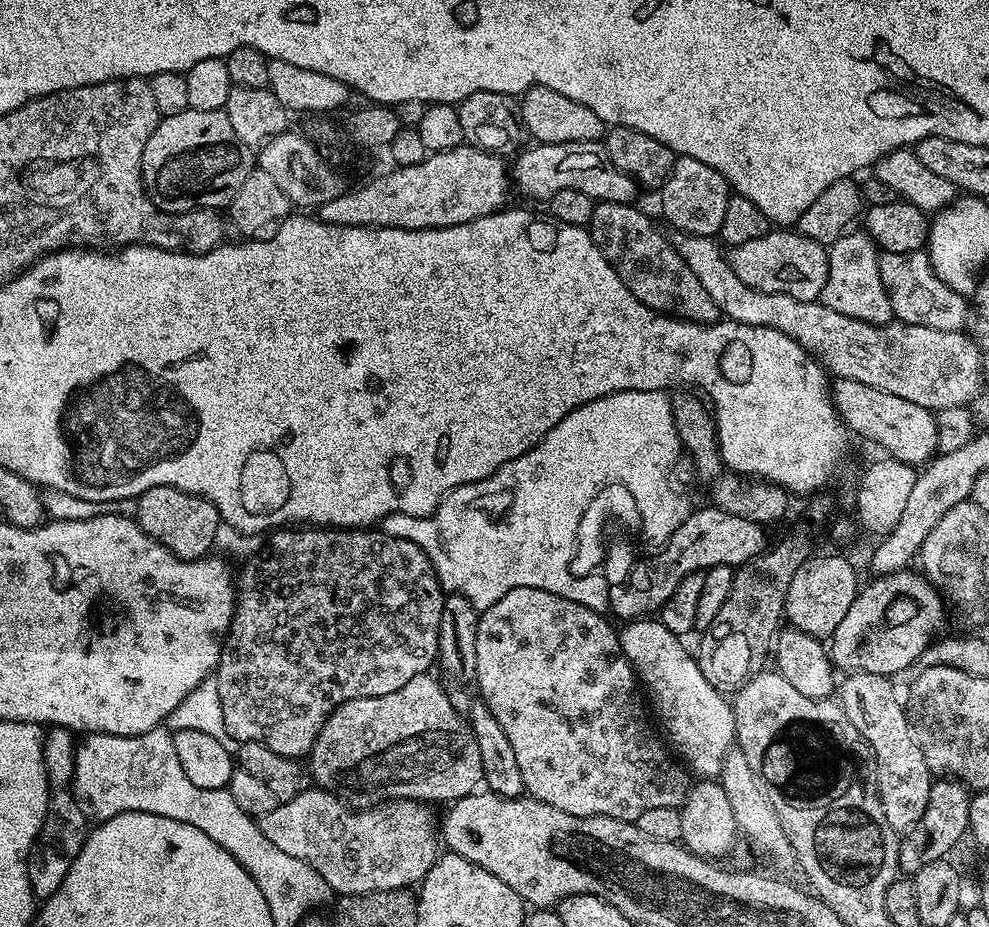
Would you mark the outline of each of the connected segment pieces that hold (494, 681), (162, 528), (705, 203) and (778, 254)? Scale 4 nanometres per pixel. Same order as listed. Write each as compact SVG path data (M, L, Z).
M522 586L502 594L494 606L480 612L474 681L474 687L480 691L479 699L506 732L522 772L524 791L533 800L546 802L566 814L603 816L604 804L600 804L600 800L604 800L604 796L600 796L600 792L604 792L604 784L600 784L600 772L614 766L614 770L610 770L608 796L612 796L612 790L616 790L616 800L636 800L636 808L632 810L636 812L636 817L655 807L682 806L680 840L683 847L695 856L716 858L712 856L722 855L738 837L734 811L719 779L697 779L697 784L688 792L690 782L687 769L674 756L670 756L671 751L657 732L653 719L652 722L650 720L650 706L657 699L654 695L647 692L638 695L636 722L622 726L626 732L616 734L616 744L612 742L612 720L628 720L624 712L632 712L632 704L628 704L628 700L632 700L632 691L638 688L638 677L632 671L632 663L624 656L617 625L604 615L603 611L588 608L585 604L541 588Z
M154 486L135 497L136 515L140 529L154 538L166 550L183 560L201 560L213 551L215 535L222 522L218 510L205 496L195 496L174 486Z
M677 156L666 182L658 190L665 218L676 232L687 232L690 236L715 237L719 233L729 195L726 178L722 178L714 166L706 166L706 162L698 162L698 158L689 156Z
M769 230L762 238L754 238L754 242L742 242L735 245L727 253L728 265L746 282L746 286L759 288L762 292L777 292L778 294L790 294L799 300L819 301L822 294L822 286L826 286L828 277L828 248L809 236L803 236L798 230Z

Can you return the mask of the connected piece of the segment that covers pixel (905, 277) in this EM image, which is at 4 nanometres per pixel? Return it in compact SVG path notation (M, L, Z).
M927 251L906 252L894 254L893 252L880 252L880 277L884 288L888 291L892 315L901 324L913 324L914 326L934 326L934 330L950 330L951 332L961 331L970 320L970 304L965 297L950 289L938 274L934 272L931 262L928 259Z

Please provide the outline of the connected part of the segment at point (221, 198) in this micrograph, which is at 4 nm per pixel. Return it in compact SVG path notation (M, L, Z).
M194 110L166 116L142 150L142 182L148 197L164 212L189 212L195 208L223 209L232 203L238 186L254 170L254 152L243 144L222 110Z

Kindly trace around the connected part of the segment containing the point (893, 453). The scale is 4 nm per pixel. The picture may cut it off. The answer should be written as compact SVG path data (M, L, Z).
M833 379L830 384L836 412L849 433L865 436L880 448L885 448L893 460L901 460L913 466L923 466L937 455L938 430L933 409L918 406L918 402L906 402L898 394L886 394L866 386L866 382Z

